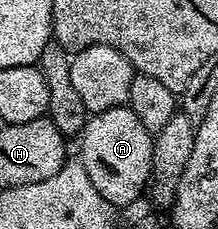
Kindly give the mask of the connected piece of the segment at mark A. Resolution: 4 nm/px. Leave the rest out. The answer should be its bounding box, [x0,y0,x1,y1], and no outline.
[79,106,154,209]

